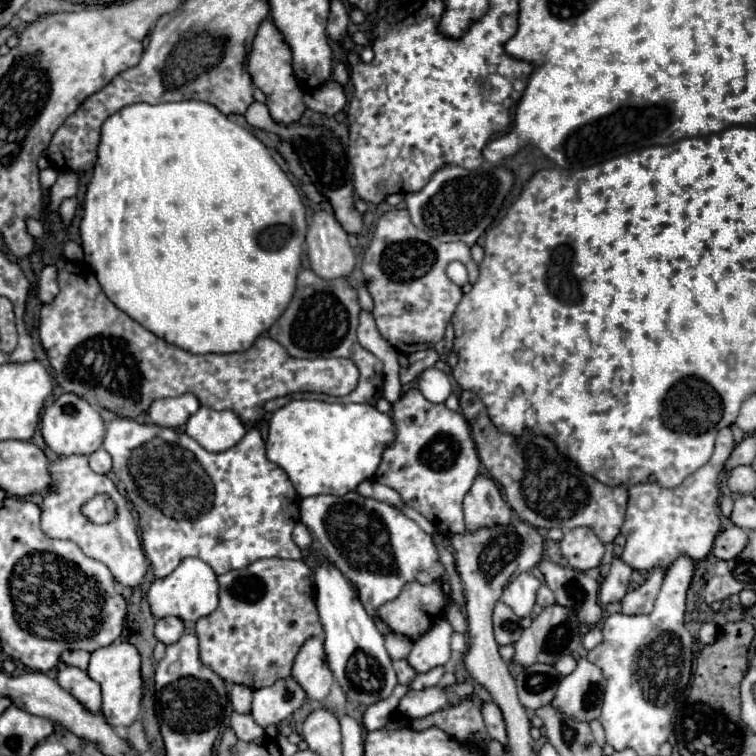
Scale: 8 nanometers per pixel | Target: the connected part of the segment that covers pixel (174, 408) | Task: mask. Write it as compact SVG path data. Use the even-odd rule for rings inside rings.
M187 393L187 395L181 395L181 397L173 397L173 399L157 399L157 401L153 401L153 405L149 409L149 417L159 427L179 429L179 427L183 427L187 423L187 419L197 409L199 409L197 397Z

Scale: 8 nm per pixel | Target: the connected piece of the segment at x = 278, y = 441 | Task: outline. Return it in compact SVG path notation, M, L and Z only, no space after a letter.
M299 399L277 409L269 421L267 457L277 463L289 475L297 495L301 499L311 495L347 495L355 491L365 479L371 479L381 463L383 451L395 441L395 425L391 415L377 411L369 403L325 403Z

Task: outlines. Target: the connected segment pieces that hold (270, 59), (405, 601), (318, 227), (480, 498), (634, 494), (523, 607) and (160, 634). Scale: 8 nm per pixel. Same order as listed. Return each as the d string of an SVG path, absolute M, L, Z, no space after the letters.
M271 19L261 21L259 31L253 39L253 47L251 53L247 57L247 71L251 75L251 81L257 89L261 89L267 97L267 109L273 117L273 121L289 125L301 119L303 111L305 111L305 103L303 103L303 91L297 85L295 77L293 77L293 69L291 69L291 51L287 47L287 43L283 41L283 35L275 29L275 25L271 23Z
M409 583L397 601L389 601L379 609L379 615L393 633L415 641L441 617L445 601L439 585Z
M317 211L307 229L307 255L321 279L347 277L355 267L355 253L347 233L331 211Z
M483 475L475 479L471 491L463 501L463 509L465 509L465 523L469 533L481 527L507 525L511 521L511 509L503 501L497 485Z
M725 427L717 435L711 459L693 475L689 475L679 487L663 489L653 483L639 483L629 489L627 517L621 525L621 533L627 539L621 553L623 563L627 563L635 571L649 573L653 567L667 569L679 555L687 555L695 563L703 561L709 555L721 525L717 505L719 473L723 471L723 465L733 449L733 433L729 427Z
M521 573L517 579L513 579L503 595L501 601L513 609L513 613L517 613L519 617L529 617L535 605L535 595L539 589L541 581L533 575L533 573Z
M177 617L157 619L155 637L157 637L161 643L165 643L165 645L177 643L181 635L183 635L183 621L181 621L181 619L177 619Z

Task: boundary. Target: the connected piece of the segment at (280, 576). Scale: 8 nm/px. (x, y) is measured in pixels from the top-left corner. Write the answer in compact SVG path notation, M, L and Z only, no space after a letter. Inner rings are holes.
M273 557L219 575L217 581L219 607L195 625L201 663L225 683L239 683L253 691L287 679L301 645L309 637L323 633L313 597L311 569L303 561Z

